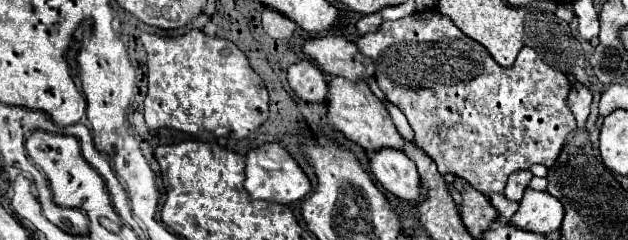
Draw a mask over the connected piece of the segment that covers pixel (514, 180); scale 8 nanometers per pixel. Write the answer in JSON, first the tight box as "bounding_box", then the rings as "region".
{"bounding_box":[504,170,532,200],"region":[[[524,170],[524,172],[514,172],[510,178],[508,178],[508,182],[506,182],[506,188],[504,188],[504,196],[508,198],[508,200],[520,200],[522,198],[522,194],[524,194],[524,190],[526,190],[526,184],[530,182],[530,178],[532,178],[532,174],[528,172],[528,170]]]}

